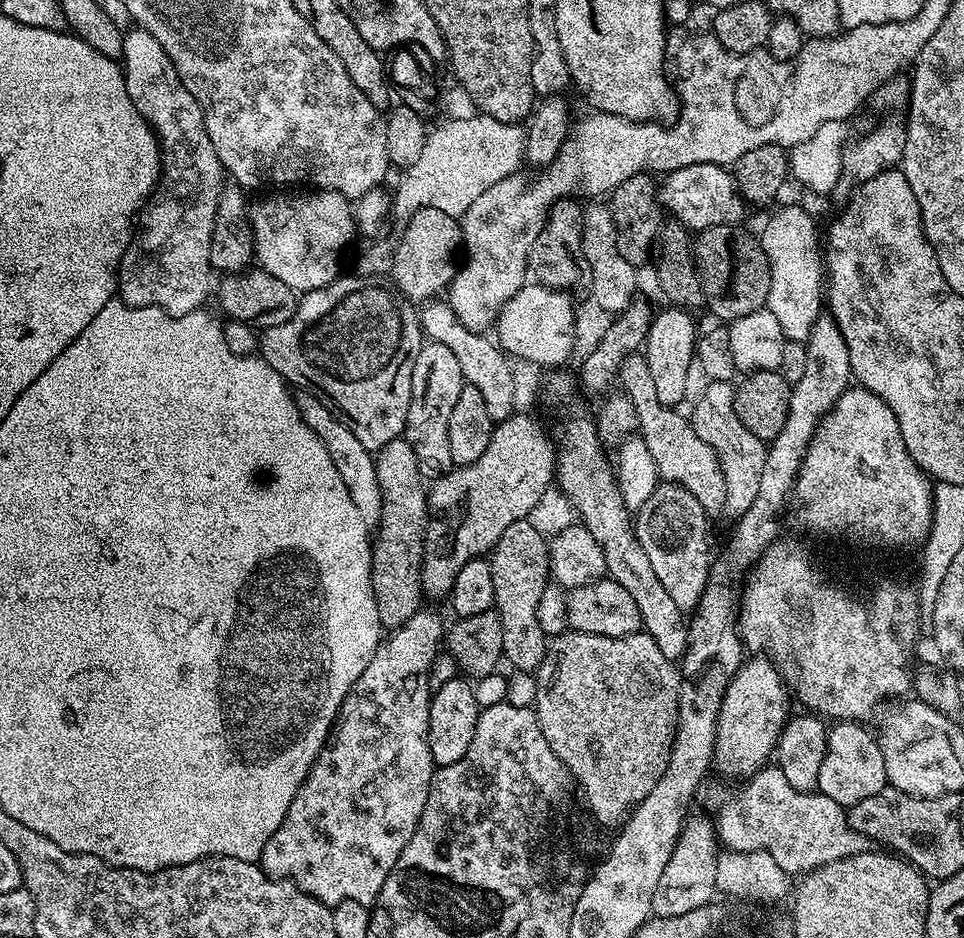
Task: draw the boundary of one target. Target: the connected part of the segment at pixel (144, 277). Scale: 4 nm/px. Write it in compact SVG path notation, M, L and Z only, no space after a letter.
M129 27L124 32L122 67L126 90L134 106L152 125L152 131L160 141L162 176L166 183L157 187L150 203L143 209L138 231L126 254L120 259L118 296L130 308L162 308L172 316L190 314L197 311L203 305L200 303L210 296L208 283L213 276L210 242L214 232L214 218L218 214L218 202L226 183L226 173L218 150L214 150L214 142L210 142L202 106L198 106L194 94L186 90L182 78L178 78L178 70L174 70L174 62L170 62L166 50L162 50L158 38L154 38L154 34L142 27Z

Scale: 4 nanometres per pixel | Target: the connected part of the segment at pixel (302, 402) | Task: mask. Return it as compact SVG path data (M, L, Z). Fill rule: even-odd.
M300 394L295 397L295 402L300 407L304 420L314 430L316 437L328 447L328 453L334 462L334 470L338 470L338 474L350 494L350 500L354 502L354 506L358 506L365 522L370 526L376 526L382 514L382 491L379 490L374 453L366 446L362 446L362 442L358 442L358 438L354 438L354 434L350 434L348 427L322 403L319 395Z

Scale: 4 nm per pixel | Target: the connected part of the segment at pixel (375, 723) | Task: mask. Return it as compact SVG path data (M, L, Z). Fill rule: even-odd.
M416 610L404 625L389 635L392 636L389 640L387 637L376 647L374 658L370 658L366 670L362 670L358 682L354 682L354 686L342 702L338 713L338 728L341 728L341 732L335 733L337 736L336 741L334 741L335 736L331 741L331 744L333 743L332 749L330 749L330 744L327 751L317 756L312 764L312 769L308 772L308 777L302 782L302 786L290 802L292 816L286 814L286 818L282 822L283 828L296 828L296 836L328 836L328 868L320 868L320 864L316 864L316 868L312 868L312 864L308 864L308 872L312 872L312 876L308 876L308 872L304 872L304 887L301 890L329 906L343 900L357 900L369 906L375 905L380 898L380 891L390 874L390 870L394 870L394 862L398 862L398 854L402 854L406 842L410 842L410 838L416 833L416 827L422 818L422 810L426 806L426 798L434 771L430 746L428 745L428 706L430 703L428 671L434 662L436 653L441 651L442 641L446 636L446 624L440 621L438 613L424 611Z

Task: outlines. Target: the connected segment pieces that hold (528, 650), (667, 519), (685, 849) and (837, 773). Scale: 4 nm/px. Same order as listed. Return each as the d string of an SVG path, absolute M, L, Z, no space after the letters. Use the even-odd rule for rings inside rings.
M528 519L519 520L506 526L490 553L496 599L494 610L502 622L503 659L528 674L539 668L546 647L546 637L538 622L538 601L542 599L542 590L550 583L548 543L545 535L534 530Z
M660 482L634 518L636 537L658 574L658 582L666 586L666 594L685 610L695 609L710 583L708 577L708 524L704 508L680 484Z
M690 823L680 833L679 840L670 854L665 872L658 880L654 890L652 911L658 916L686 914L698 906L709 903L712 894L717 891L715 884L716 859L718 855L718 837L713 825Z
M839 721L830 729L827 753L819 770L817 791L845 808L852 807L863 798L873 797L887 785L885 756L881 743L870 738L865 725L855 721Z

